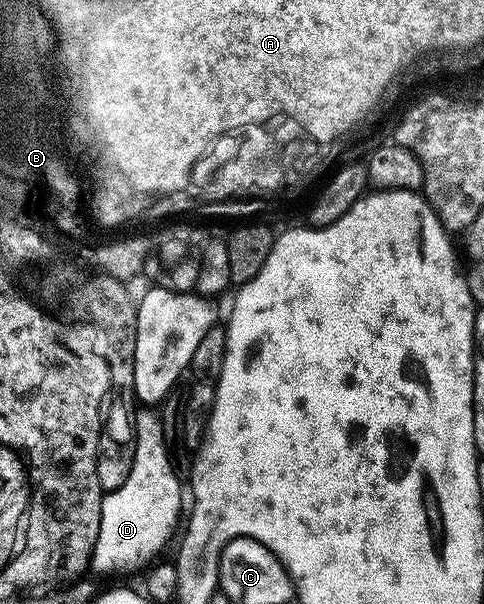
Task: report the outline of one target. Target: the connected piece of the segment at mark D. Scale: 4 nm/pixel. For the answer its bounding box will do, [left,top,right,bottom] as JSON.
[90,414,185,575]

